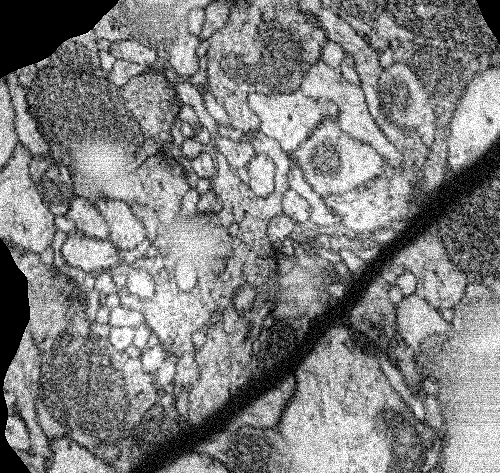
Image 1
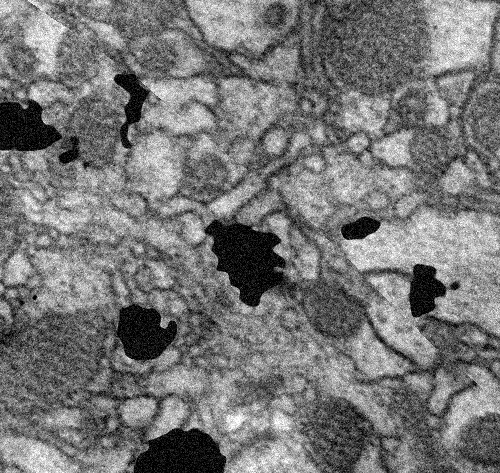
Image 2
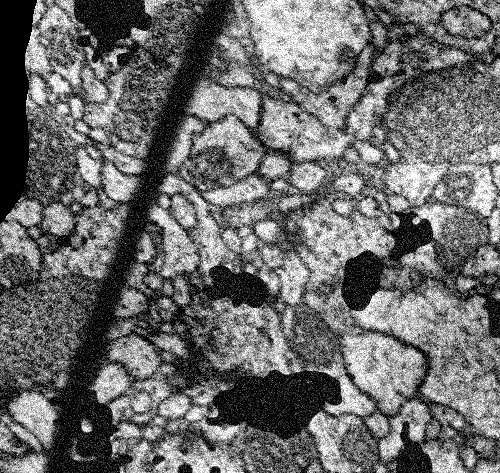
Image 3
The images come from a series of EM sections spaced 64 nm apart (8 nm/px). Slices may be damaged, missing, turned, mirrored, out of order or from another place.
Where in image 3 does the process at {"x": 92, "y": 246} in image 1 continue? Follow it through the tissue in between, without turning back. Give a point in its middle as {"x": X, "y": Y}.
{"x": 112, "y": 383}

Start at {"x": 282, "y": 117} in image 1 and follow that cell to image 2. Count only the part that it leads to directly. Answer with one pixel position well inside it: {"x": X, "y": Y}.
{"x": 157, "y": 166}

